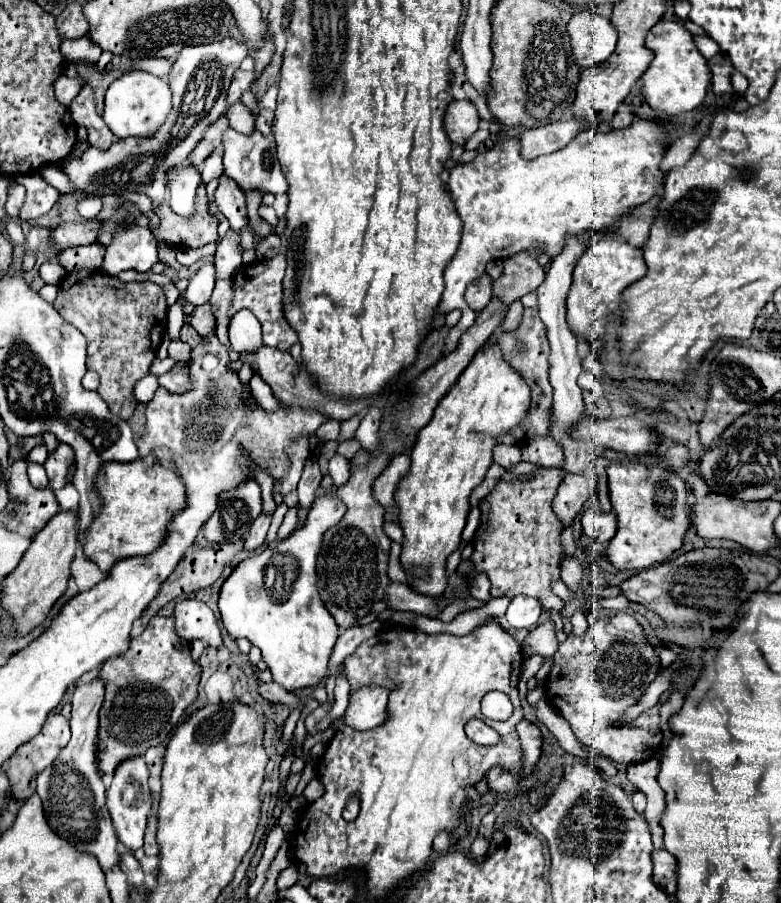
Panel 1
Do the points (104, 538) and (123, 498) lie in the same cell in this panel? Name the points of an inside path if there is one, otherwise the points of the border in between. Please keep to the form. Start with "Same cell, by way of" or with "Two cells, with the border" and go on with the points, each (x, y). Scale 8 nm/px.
Same cell, by way of (114, 518)

